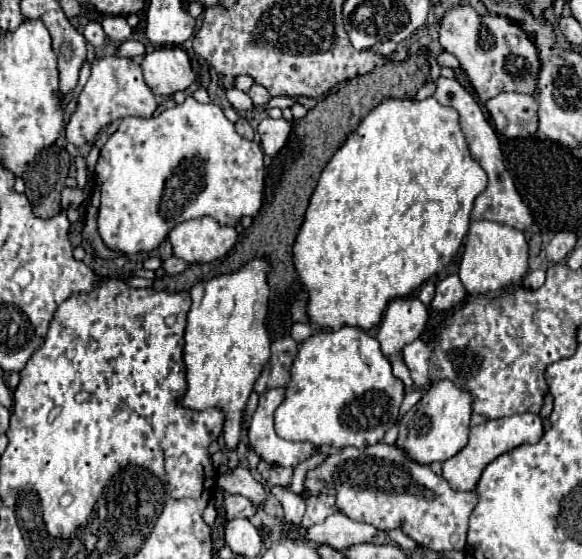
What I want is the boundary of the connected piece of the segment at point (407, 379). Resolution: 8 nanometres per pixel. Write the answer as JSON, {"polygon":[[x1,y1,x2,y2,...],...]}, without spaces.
{"polygon":[[400,356,394,363,392,363,393,374,399,378,405,385,406,392,413,389,413,381,410,376,408,368,405,366,403,358]]}

